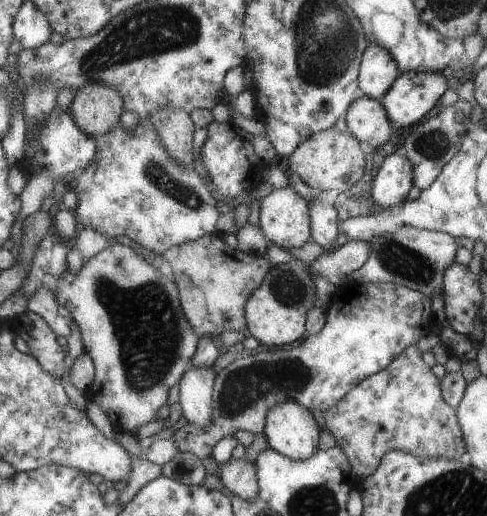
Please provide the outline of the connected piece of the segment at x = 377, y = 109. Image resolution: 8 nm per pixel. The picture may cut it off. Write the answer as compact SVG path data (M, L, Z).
M360 94L345 115L348 129L360 141L383 145L393 133L394 123L381 99Z

